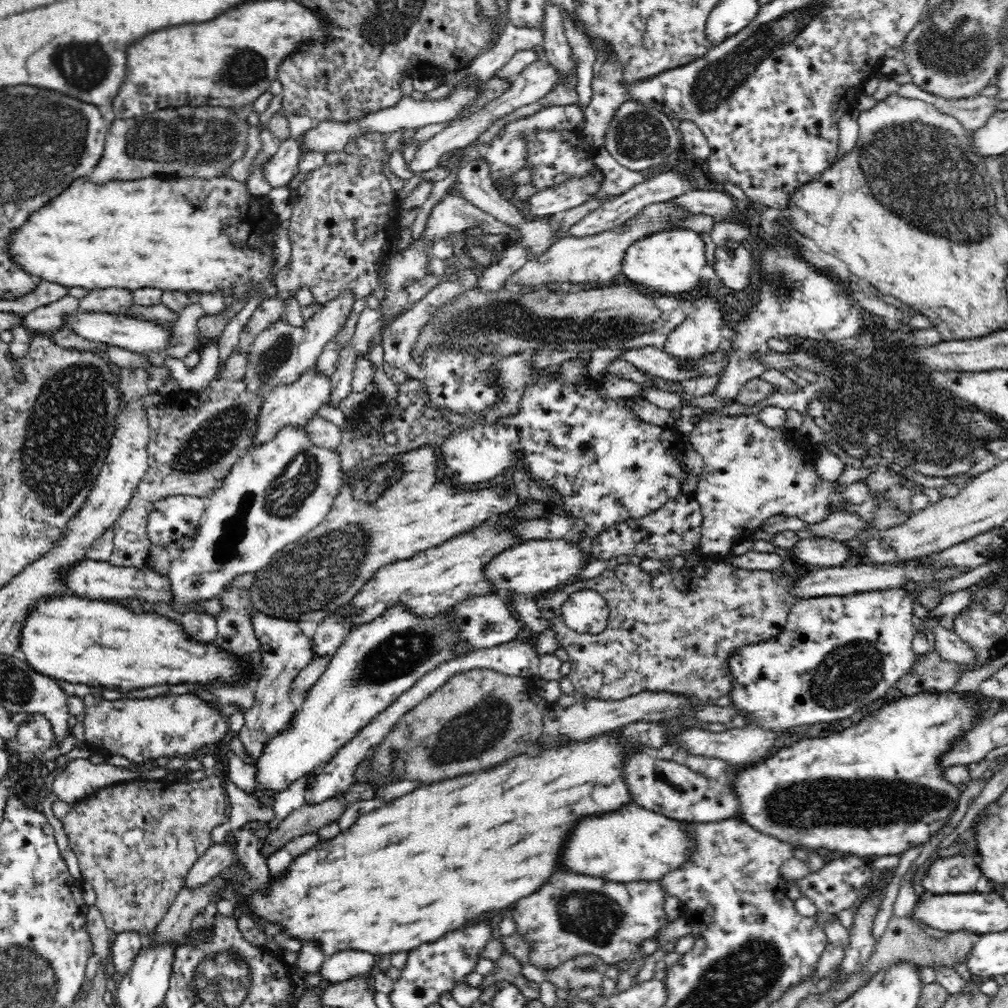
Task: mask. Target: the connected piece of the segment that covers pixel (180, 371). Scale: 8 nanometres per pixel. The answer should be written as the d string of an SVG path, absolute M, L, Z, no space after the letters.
M217 346L204 347L199 356L200 362L192 370L188 370L181 359L163 354L165 366L169 368L172 379L194 390L204 388L214 379L214 376L217 376L219 370L220 358Z

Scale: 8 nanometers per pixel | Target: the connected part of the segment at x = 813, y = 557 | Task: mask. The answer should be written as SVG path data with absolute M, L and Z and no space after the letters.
M824 537L800 539L794 546L798 564L808 568L839 567L852 558L852 548L842 541Z

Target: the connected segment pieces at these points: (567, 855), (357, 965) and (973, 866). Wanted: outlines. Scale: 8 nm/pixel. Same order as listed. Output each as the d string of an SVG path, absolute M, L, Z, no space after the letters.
M630 804L606 816L580 820L564 850L564 862L578 874L590 874L618 883L661 880L684 866L696 852L696 837L685 829L685 821Z
M346 950L346 952L338 952L330 958L324 960L319 969L318 975L326 978L328 984L336 982L344 982L352 976L358 974L371 974L376 969L376 958L368 952L356 952L356 950Z
M960 854L937 858L922 875L922 888L932 895L974 892L983 876L979 866L972 856Z

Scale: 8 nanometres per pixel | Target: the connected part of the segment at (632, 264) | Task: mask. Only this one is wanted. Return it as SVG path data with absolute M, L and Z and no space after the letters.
M682 228L652 233L637 240L626 249L621 267L622 274L636 286L646 286L647 291L658 294L676 295L676 292L688 292L703 280L700 270L706 266L706 244L703 233Z

